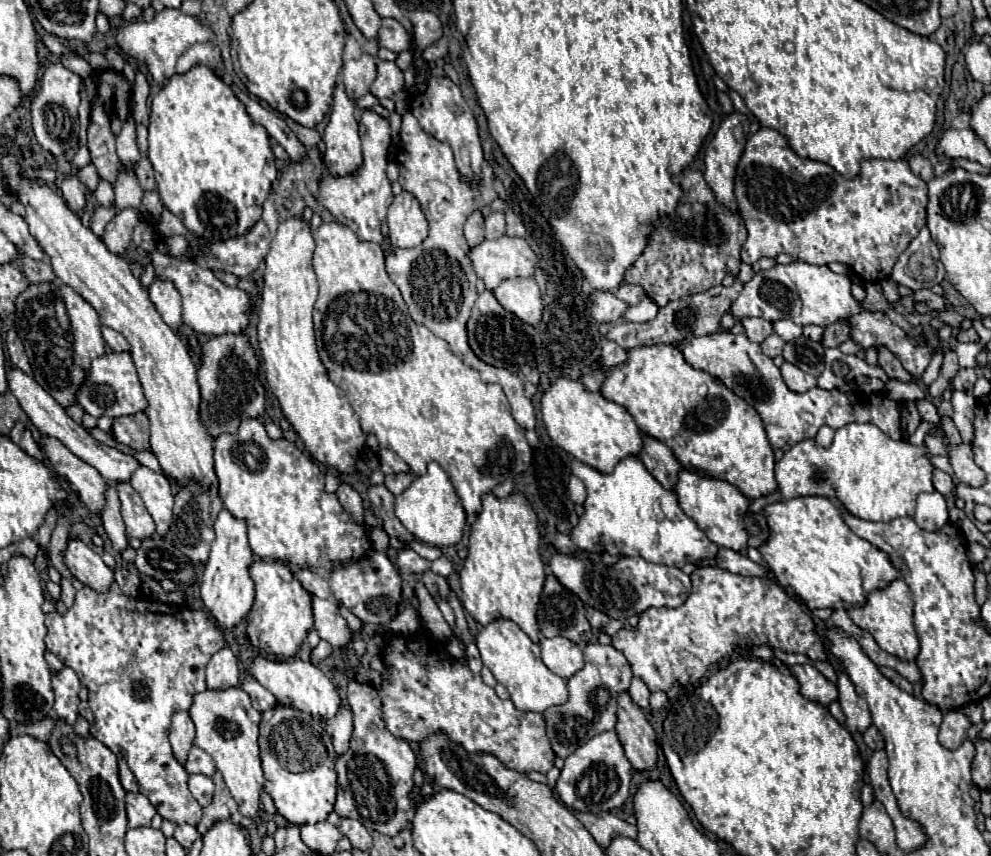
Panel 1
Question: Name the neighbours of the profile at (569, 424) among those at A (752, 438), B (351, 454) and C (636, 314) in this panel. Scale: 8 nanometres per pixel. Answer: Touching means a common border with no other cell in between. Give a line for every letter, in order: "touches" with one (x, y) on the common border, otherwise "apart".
A: touches (625, 409)
B: apart
C: apart

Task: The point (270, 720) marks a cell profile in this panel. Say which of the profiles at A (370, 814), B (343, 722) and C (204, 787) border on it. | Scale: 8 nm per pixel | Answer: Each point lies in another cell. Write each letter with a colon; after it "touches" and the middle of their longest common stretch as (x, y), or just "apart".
A: touches (337, 784)
B: touches (326, 731)
C: apart

